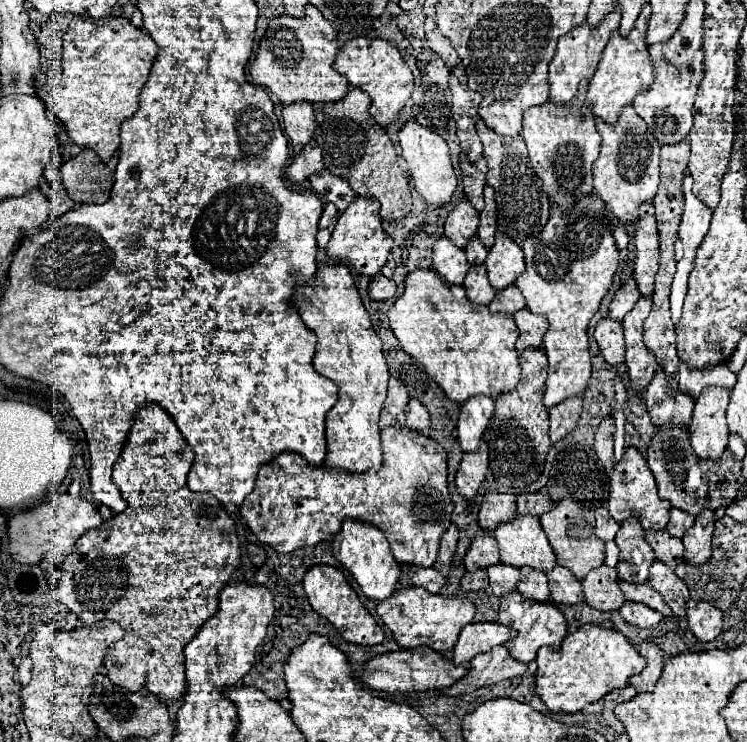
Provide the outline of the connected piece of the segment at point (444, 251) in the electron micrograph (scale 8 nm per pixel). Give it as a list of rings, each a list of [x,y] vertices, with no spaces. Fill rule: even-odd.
[[[445,236],[439,238],[433,246],[433,268],[441,278],[445,278],[445,282],[461,286],[469,272],[465,250],[451,244]]]

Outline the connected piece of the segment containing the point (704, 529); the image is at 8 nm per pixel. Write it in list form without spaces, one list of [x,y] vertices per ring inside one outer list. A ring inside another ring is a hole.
[[[703,510],[695,524],[685,532],[683,544],[685,544],[685,562],[697,566],[705,564],[711,556],[711,536],[713,536],[713,510]]]

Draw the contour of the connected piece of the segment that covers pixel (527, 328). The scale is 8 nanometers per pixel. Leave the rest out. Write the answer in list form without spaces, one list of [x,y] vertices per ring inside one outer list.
[[[527,308],[517,312],[515,324],[519,328],[519,340],[517,340],[517,350],[523,352],[525,348],[541,348],[543,336],[547,332],[547,318],[529,312]]]

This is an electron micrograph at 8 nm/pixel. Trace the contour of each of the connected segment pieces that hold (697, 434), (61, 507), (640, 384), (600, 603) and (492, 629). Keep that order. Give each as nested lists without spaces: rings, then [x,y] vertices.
[[[705,388],[695,400],[693,418],[689,424],[691,448],[701,460],[719,460],[727,448],[729,430],[725,424],[725,406],[729,390]]]
[[[61,494],[51,502],[45,502],[27,512],[19,512],[9,518],[9,552],[21,564],[41,564],[49,560],[51,564],[63,564],[73,544],[91,528],[103,524],[103,518],[95,504],[83,498],[71,498],[69,494]]]
[[[641,298],[623,320],[625,366],[627,366],[631,386],[637,394],[641,394],[649,386],[651,378],[657,372],[657,362],[643,344],[643,320],[649,316],[649,312],[651,312],[651,300]]]
[[[605,564],[583,578],[583,592],[585,602],[601,612],[619,610],[625,602],[625,596],[617,582],[615,568],[609,568]]]
[[[483,622],[483,624],[467,624],[459,640],[453,648],[453,664],[465,664],[477,654],[489,652],[493,646],[507,644],[517,636],[515,630],[499,624],[499,622]]]

